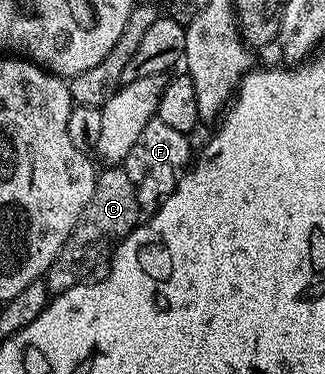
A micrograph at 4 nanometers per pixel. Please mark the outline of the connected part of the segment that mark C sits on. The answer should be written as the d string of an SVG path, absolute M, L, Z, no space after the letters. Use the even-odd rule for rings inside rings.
M123 167L101 168L97 172L94 195L90 195L86 211L78 219L74 231L70 231L66 243L62 243L62 251L58 251L54 263L48 269L46 280L49 294L65 293L67 289L87 282L93 276L92 268L103 259L104 252L106 257L109 250L123 241L124 236L136 228L141 220L142 210L138 195L134 195L134 183L130 183L130 175L126 175Z

